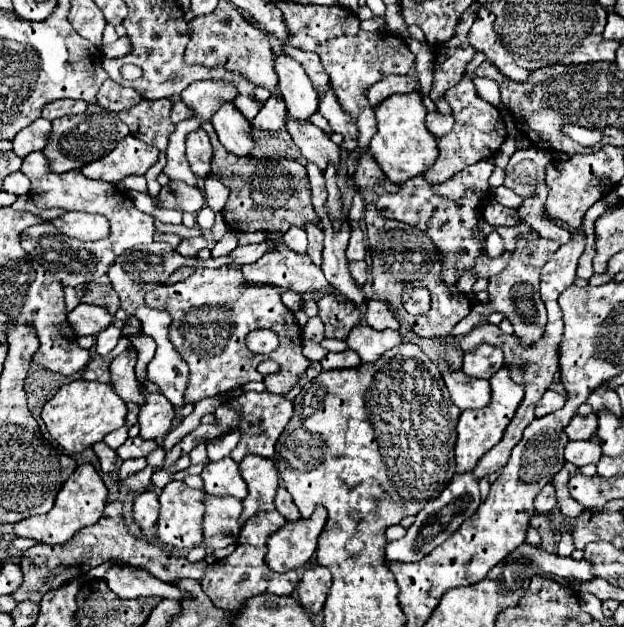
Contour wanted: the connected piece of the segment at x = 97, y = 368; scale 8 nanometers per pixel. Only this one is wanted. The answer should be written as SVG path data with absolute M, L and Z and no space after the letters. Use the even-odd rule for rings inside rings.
M120 340L120 344L110 352L110 354L106 354L106 356L94 356L88 364L86 364L86 368L82 370L82 378L84 380L94 380L94 382L110 382L110 374L108 374L108 364L110 364L110 360L112 358L116 358L124 348L126 348L128 344L124 342L124 340Z

